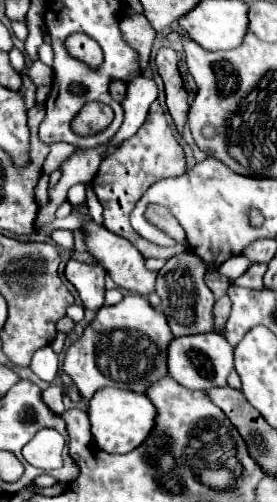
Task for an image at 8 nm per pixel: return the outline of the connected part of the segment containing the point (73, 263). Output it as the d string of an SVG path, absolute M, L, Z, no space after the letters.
M68 260L66 278L78 290L84 308L98 310L104 304L104 276L106 270L102 266L90 266L78 260Z

